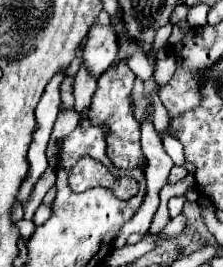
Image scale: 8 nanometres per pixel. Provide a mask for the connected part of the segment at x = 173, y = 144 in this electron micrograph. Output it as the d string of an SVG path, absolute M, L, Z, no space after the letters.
M163 136L162 144L166 153L171 157L175 165L182 165L188 172L195 172L195 166L189 162L185 162L183 145L177 139L170 136Z

